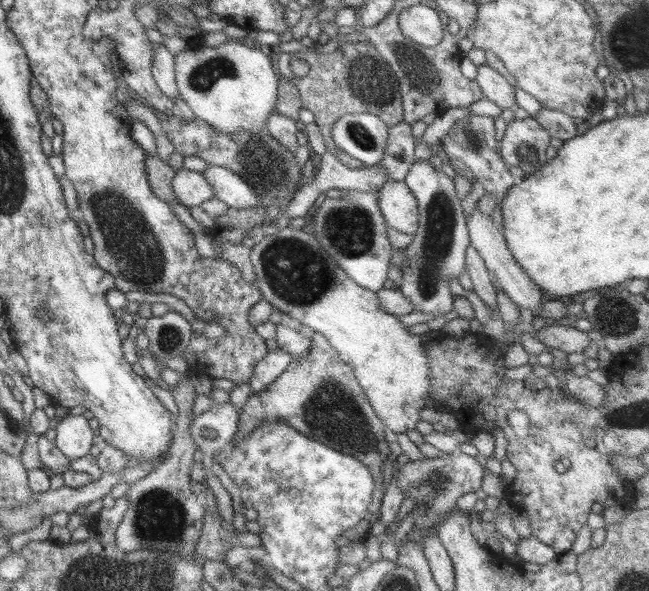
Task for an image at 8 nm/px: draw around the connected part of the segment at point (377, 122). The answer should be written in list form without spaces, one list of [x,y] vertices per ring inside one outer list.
[[[346,114],[332,124],[330,138],[348,158],[355,158],[368,167],[381,160],[387,129],[385,122],[375,114]]]

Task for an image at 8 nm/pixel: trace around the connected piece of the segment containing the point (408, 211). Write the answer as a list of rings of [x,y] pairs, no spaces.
[[[385,181],[377,190],[377,208],[386,226],[413,235],[417,228],[417,202],[403,181]]]

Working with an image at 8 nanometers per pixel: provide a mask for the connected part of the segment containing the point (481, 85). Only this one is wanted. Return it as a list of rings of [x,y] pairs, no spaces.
[[[487,64],[477,66],[472,82],[480,89],[482,99],[495,103],[499,109],[514,109],[514,88]]]

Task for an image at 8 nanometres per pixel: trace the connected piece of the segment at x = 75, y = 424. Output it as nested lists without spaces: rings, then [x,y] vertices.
[[[65,415],[54,427],[55,449],[69,461],[89,454],[95,436],[93,423],[82,415]]]

